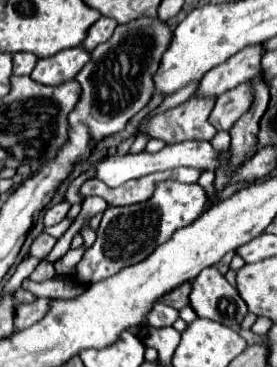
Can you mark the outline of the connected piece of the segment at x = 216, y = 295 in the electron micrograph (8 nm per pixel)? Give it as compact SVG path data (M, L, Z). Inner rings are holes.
M214 267L204 269L200 277L192 281L190 305L198 317L222 321L228 327L240 325L248 315L248 307L238 291Z

